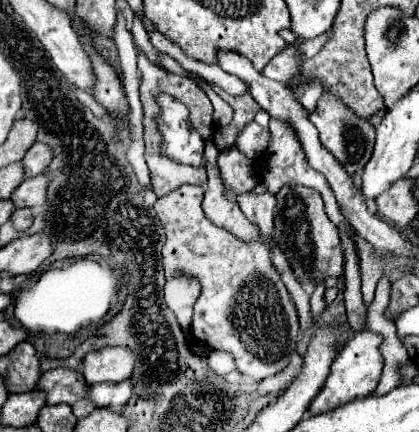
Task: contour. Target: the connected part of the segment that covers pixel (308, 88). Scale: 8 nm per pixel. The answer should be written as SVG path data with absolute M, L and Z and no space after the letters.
M318 80L309 82L309 84L307 84L302 91L300 102L308 112L311 112L316 108L317 101L322 93L323 87L321 82Z

